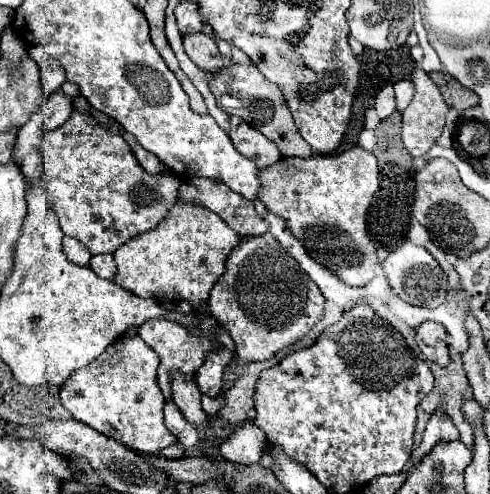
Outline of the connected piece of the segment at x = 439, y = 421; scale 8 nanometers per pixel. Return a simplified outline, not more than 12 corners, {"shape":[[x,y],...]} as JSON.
{"shape":[[434,413],[410,467],[418,465],[440,441],[456,441],[458,429],[444,413]]}

